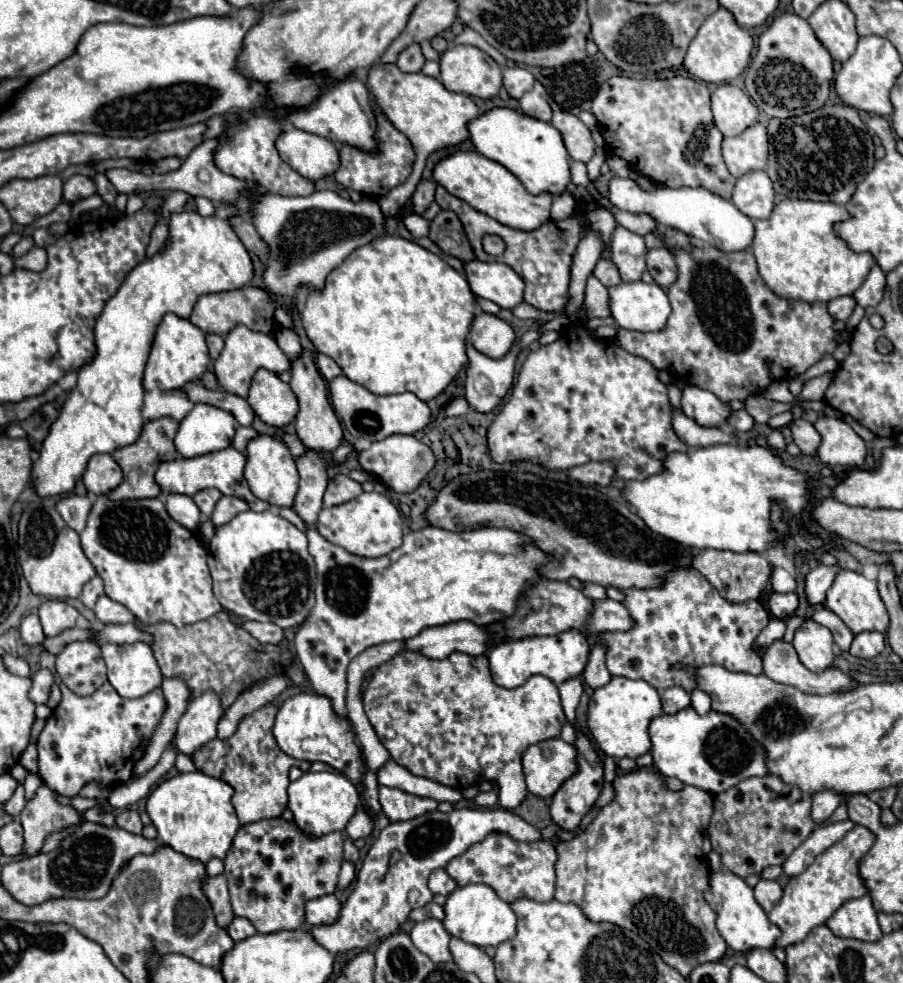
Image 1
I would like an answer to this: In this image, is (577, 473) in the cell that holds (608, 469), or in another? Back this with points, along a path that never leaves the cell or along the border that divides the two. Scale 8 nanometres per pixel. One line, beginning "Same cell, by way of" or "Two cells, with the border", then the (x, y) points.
Same cell, by way of (597, 471), (584, 475)

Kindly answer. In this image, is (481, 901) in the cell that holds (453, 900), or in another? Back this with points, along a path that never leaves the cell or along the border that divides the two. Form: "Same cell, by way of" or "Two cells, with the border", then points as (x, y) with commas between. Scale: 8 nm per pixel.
Same cell, by way of (467, 909)

